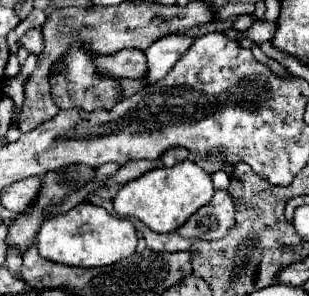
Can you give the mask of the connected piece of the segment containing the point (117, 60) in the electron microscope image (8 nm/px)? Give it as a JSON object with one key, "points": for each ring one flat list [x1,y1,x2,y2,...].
{"points":[[119,50,111,56,99,56,95,64,99,72,107,72,105,76,113,78,141,80,143,72,147,72,147,58,141,50]]}

